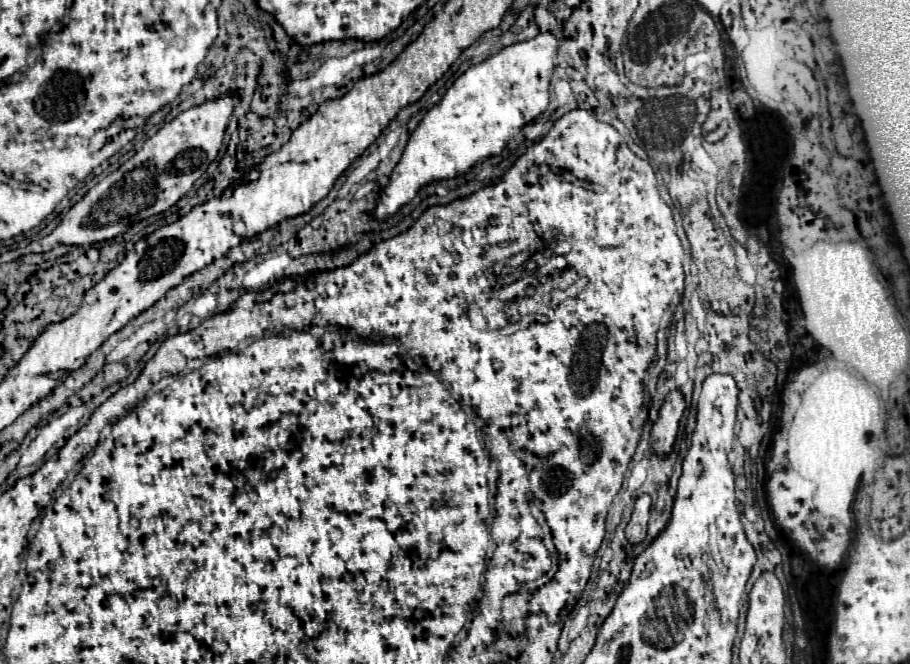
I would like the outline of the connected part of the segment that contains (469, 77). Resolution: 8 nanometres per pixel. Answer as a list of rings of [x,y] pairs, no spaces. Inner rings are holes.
[[[540,32],[530,40],[516,42],[512,46],[502,48],[498,54],[486,58],[480,64],[470,66],[462,76],[458,76],[454,84],[448,88],[448,92],[444,94],[442,102],[430,108],[422,118],[422,122],[416,126],[416,130],[410,134],[410,140],[402,152],[400,162],[394,166],[388,184],[380,190],[372,216],[376,220],[386,220],[394,216],[404,204],[408,204],[422,186],[430,182],[456,178],[458,174],[466,174],[470,168],[482,164],[486,158],[498,156],[508,144],[508,140],[522,126],[526,126],[524,122],[532,122],[540,114],[544,114],[544,110],[548,108],[548,88],[554,72],[554,56],[558,46],[560,40],[552,32]]]

